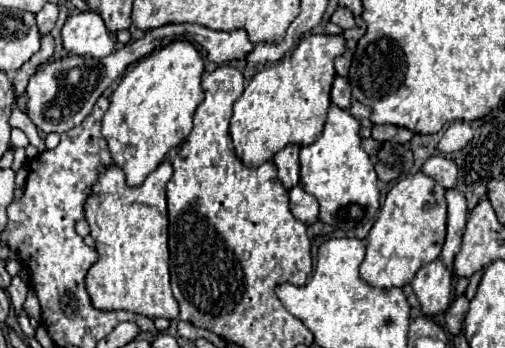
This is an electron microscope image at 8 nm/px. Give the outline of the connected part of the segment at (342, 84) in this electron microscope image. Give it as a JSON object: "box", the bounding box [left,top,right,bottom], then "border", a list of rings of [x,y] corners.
{"box":[332,76,352,110],"border":[[[336,76],[334,84],[332,84],[332,102],[344,110],[350,108],[352,102],[352,88],[348,84],[348,80],[344,76]]]}

